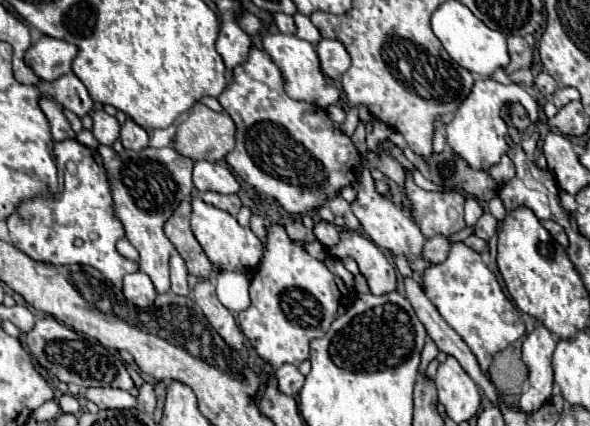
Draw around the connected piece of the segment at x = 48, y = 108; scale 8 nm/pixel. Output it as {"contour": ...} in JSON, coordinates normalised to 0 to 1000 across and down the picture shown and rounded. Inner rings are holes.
{"contour":[[[73,228],[66,237],[66,251],[69,251],[69,261],[76,265],[76,275],[86,293],[86,312],[90,312],[93,331],[110,331],[110,326],[127,322],[117,284],[114,284],[114,275],[110,275],[110,265],[107,265],[107,256],[97,237],[90,237],[86,228]]]}

